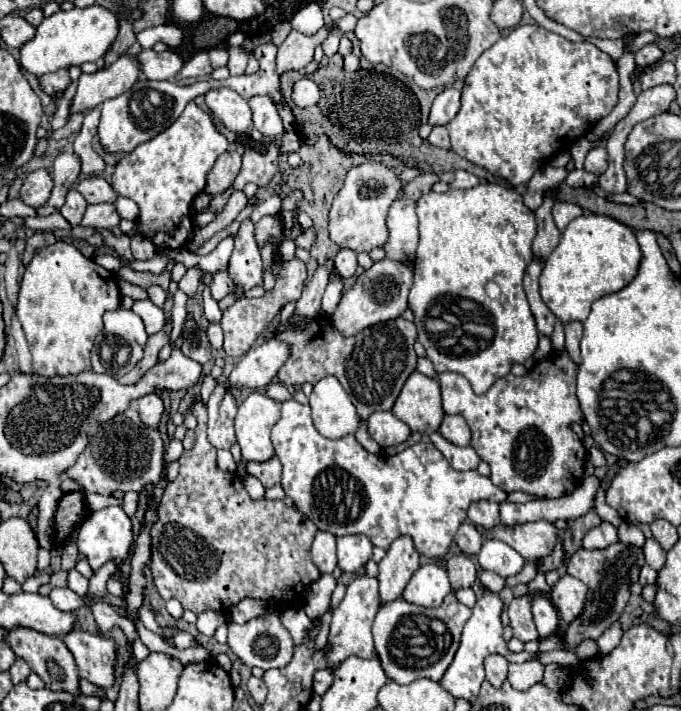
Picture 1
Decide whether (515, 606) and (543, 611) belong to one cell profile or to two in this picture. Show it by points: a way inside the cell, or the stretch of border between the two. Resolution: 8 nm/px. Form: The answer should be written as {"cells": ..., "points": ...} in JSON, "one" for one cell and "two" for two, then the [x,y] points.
{"cells":"two","points":[[534,596],[532,612],[536,628],[538,629],[538,634],[540,635],[540,640]]}

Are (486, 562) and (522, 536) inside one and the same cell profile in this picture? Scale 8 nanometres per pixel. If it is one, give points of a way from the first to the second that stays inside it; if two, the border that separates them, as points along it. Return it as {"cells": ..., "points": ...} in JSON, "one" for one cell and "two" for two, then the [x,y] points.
{"cells":"two","points":[[486,538],[494,537],[495,539],[502,540],[502,542],[506,542],[506,544],[512,546],[516,552],[519,552],[525,558],[525,563]]}

